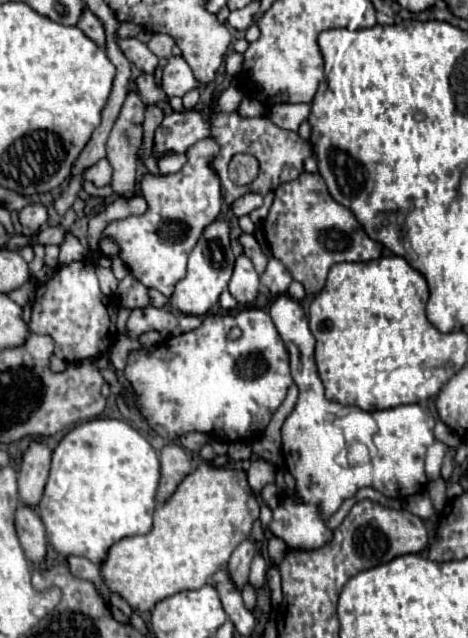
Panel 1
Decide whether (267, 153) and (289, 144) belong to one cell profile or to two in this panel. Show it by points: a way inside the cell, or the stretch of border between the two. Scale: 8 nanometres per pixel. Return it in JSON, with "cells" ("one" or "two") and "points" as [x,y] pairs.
{"cells":"one","points":[[280,152]]}

